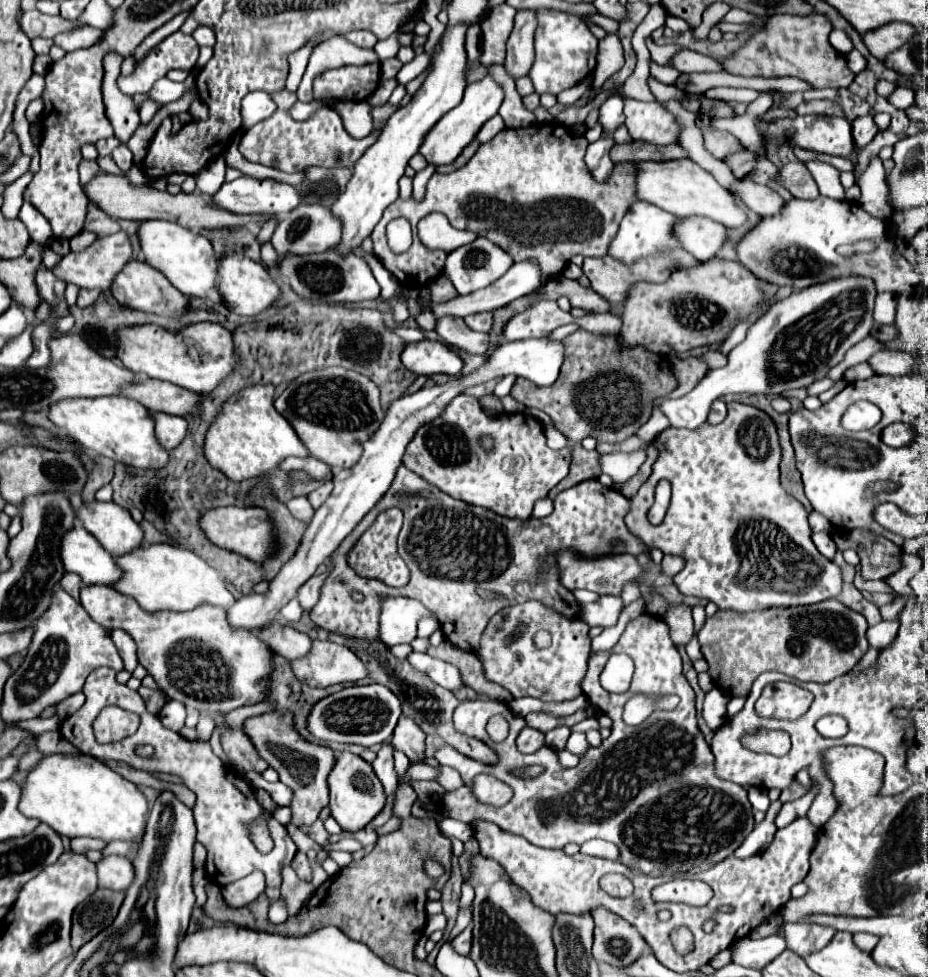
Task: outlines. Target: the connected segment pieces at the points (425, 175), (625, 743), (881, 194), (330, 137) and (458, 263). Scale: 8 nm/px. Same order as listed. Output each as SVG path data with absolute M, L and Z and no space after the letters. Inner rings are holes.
M427 165L423 171L419 171L417 175L415 175L415 179L413 179L413 197L423 197L423 193L425 193L425 185L427 185L427 181L429 181L429 177L433 175L437 171L437 165Z
M649 613L639 615L637 619L627 623L619 643L613 647L611 653L625 653L633 659L635 673L633 673L631 687L629 687L629 691L619 693L619 695L605 691L599 683L599 675L601 675L601 671L609 659L609 653L591 653L589 671L583 679L581 689L593 707L597 707L601 713L605 713L613 719L613 731L599 747L589 747L585 751L585 755L579 759L577 767L571 767L571 769L557 765L557 755L549 747L543 747L533 755L519 753L516 738L526 726L526 722L523 717L515 715L509 709L509 705L499 703L499 701L483 701L483 699L459 703L459 707L453 713L455 731L459 731L467 737L481 739L483 743L493 747L499 755L499 763L497 765L483 765L475 759L461 755L455 747L451 747L447 743L441 747L435 747L435 759L439 761L439 765L449 765L449 767L457 769L461 773L463 783L465 783L463 787L459 787L455 791L447 791L443 795L443 807L449 811L451 819L457 819L463 823L471 823L477 819L491 821L497 827L501 827L503 831L513 833L513 835L521 835L529 843L533 843L537 847L547 847L547 849L563 849L567 843L581 845L581 843L595 839L595 837L605 839L605 841L611 841L619 847L623 865L627 865L629 869L637 869L641 873L659 871L665 875L675 875L675 873L681 873L679 869L695 869L695 867L705 869L707 865L715 865L715 863L723 861L753 831L753 809L751 809L751 803L747 799L747 791L743 787L739 787L737 783L731 783L731 781L717 779L713 773L713 753L711 753L709 743L705 741L705 735L701 733L701 729L697 725L695 691L691 689L691 685L687 683L687 679L683 675L683 661L681 661L677 647L673 645L671 637L669 637L667 623L655 615L649 615ZM639 693L649 695L649 697L679 695L681 701L673 711L655 711L641 725L629 727L623 723L621 713L623 713L625 703L633 695L639 695ZM493 715L503 715L509 721L509 737L501 743L491 741L487 731L485 731L485 725L487 725L489 717L493 717ZM531 765L539 765L545 771L537 777L531 777L531 779L519 777L513 773L515 769L525 769ZM479 773L493 775L493 777L501 779L503 783L507 783L513 789L511 801L503 807L479 805L473 799L471 785L469 785L473 781L473 775L479 775Z
M873 157L869 163L869 169L859 179L861 187L861 199L859 205L871 213L873 217L889 219L893 213L891 201L889 201L889 187L885 181L885 169L879 161L879 157Z
M285 87L281 91L271 93L271 99L275 101L277 111L269 119L259 121L257 125L253 125L251 129L247 129L243 133L243 137L239 141L239 151L247 161L255 161L255 163L261 163L261 165L267 165L267 167L275 167L275 169L285 171L285 173L305 171L313 165L319 165L319 167L353 167L355 161L365 153L365 149L371 147L377 141L380 131L389 117L401 107L389 103L380 107L372 107L373 131L365 139L353 139L345 131L341 117L333 111L324 113L324 107L318 109L309 121L303 121L303 123L295 121L289 115L289 109L297 101L297 95L287 91Z
M477 237L473 243L449 253L445 275L453 281L459 295L467 295L497 281L511 265L509 253L487 241L487 237Z

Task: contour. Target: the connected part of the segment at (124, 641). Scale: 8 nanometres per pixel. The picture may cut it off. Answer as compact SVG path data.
M113 629L111 631L111 639L115 641L123 661L125 661L125 669L127 671L133 671L137 667L137 655L135 655L135 641L123 631L123 629Z

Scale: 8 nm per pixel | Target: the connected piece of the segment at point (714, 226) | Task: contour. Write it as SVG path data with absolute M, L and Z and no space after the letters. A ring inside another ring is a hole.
M707 217L679 219L675 227L675 235L683 243L683 249L699 257L699 261L717 257L723 245L727 243L727 227Z

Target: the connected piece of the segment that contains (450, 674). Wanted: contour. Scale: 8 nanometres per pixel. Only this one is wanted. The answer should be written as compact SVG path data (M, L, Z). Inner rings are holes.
M411 653L407 659L411 665L415 665L415 669L429 675L431 681L435 681L441 687L457 689L463 685L457 667L451 663L445 663L441 659L433 659L431 655L425 655L425 653Z

